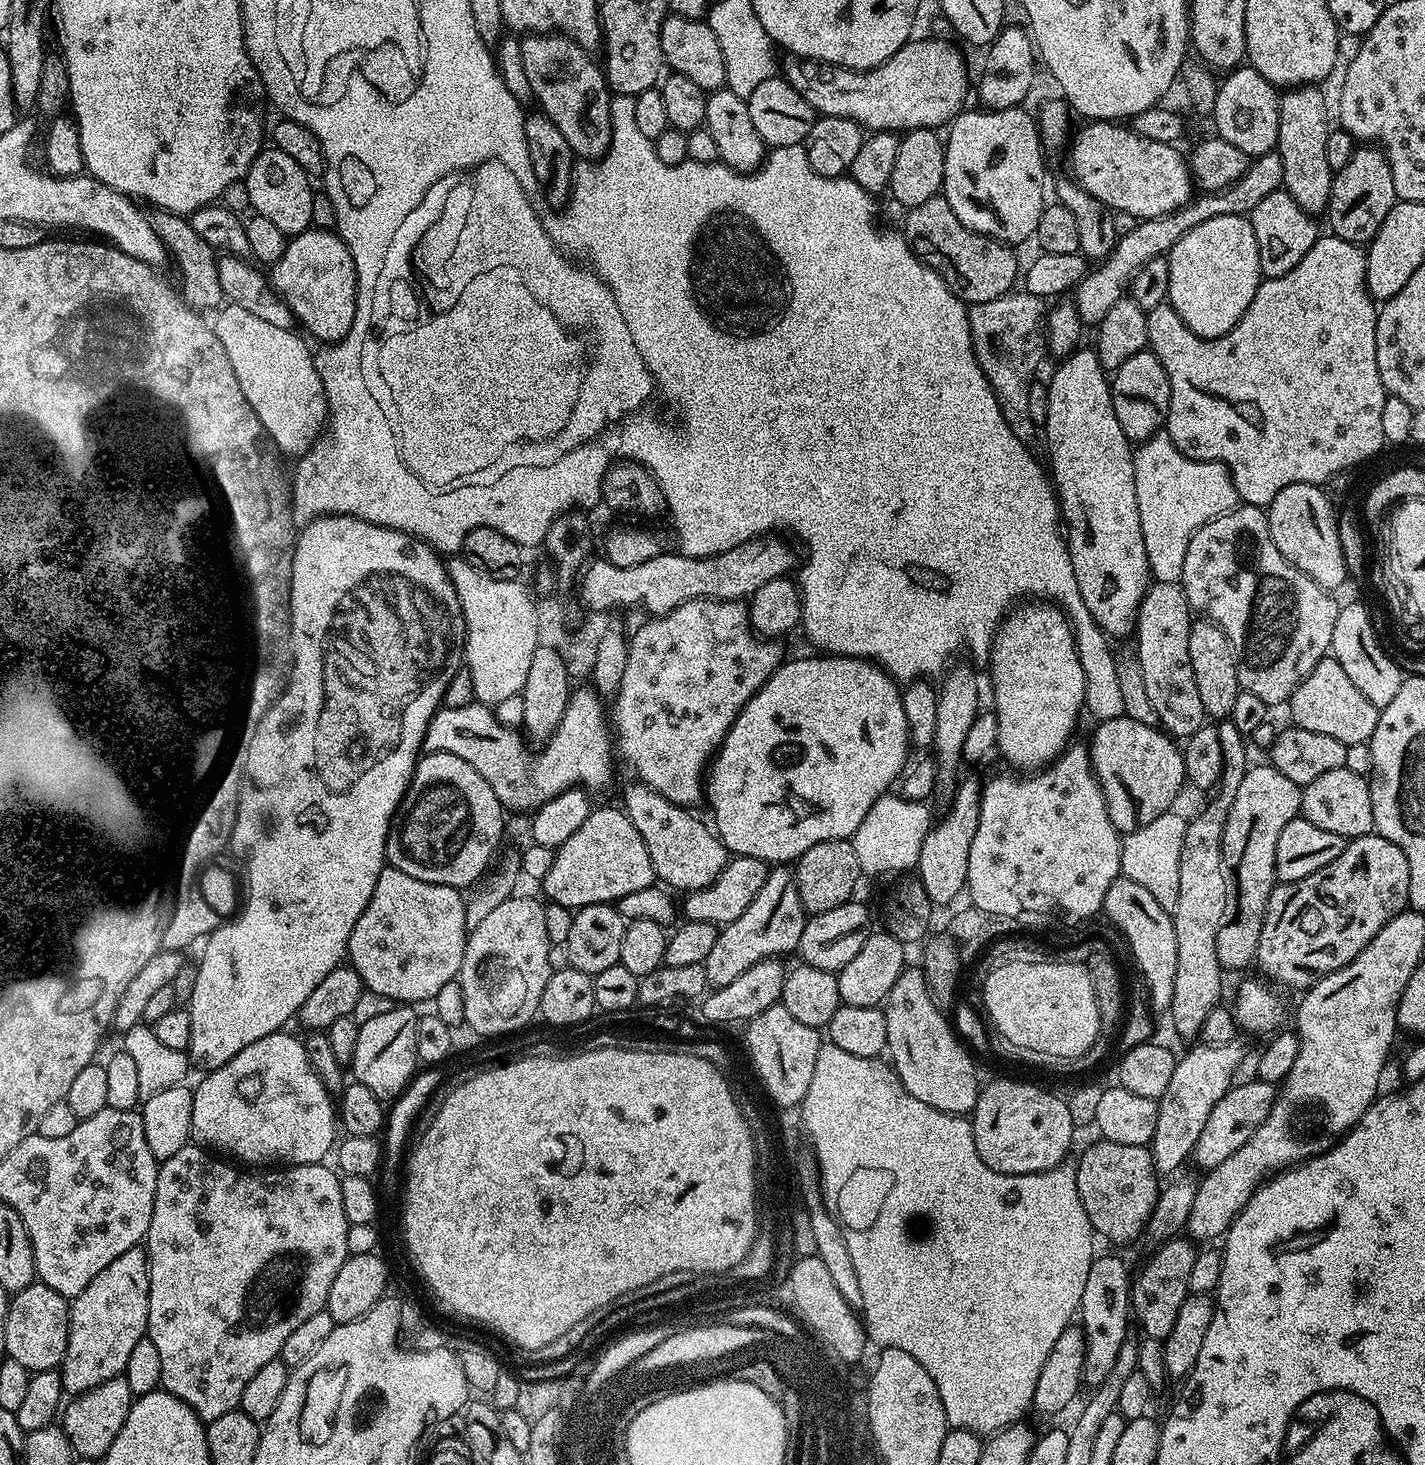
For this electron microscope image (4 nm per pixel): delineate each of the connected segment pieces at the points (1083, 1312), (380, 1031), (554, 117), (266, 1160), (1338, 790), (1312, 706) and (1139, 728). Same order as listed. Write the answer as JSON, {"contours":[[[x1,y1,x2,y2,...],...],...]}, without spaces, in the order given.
{"contours":[[[1100,1256,1093,1259,1090,1274,1086,1277,1086,1286,1082,1289,1082,1302,1078,1313,1079,1327,1084,1330,1086,1338,1086,1362,1084,1363,1084,1384,1095,1386,1106,1382,1114,1362,1118,1362,1118,1350,1122,1350,1124,1341,1129,1339,1128,1320,1130,1324,1130,1272,1120,1256]],[[388,1006,385,1012,360,1024,358,1044,350,1063,355,1083,366,1086,382,1102,395,1101,418,1071,416,1039,420,1016,412,1006]],[[559,33,528,34,520,40,525,75,534,92,534,98,550,122,570,142,573,152,580,158,599,158,608,151,612,141,611,93,603,69,589,57,589,51,575,40]],[[288,1030,266,1034,266,1038,250,1042,246,1050,230,1058,230,1062,221,1068,211,1069,205,1076,208,1077,200,1085,195,1085,192,1093,192,1135,197,1145,207,1146,221,1157,241,1160,236,1162,244,1166,319,1164,328,1151,328,1155,333,1151,338,1140,338,1108,333,1093,329,1092,310,1062,299,1035,291,1036]],[[1352,766,1330,770,1322,774,1322,778,1314,778,1314,782,1303,785,1300,810,1303,819,1314,822,1314,826,1322,826,1322,830,1330,830,1330,834,1345,838,1369,835,1374,822,1372,785,1365,777,1363,780]],[[1331,654,1324,657,1310,670,1310,674,1294,690,1286,708,1292,711,1291,723,1302,730,1314,730,1314,734,1326,734,1330,738,1338,738,1338,742,1349,746,1367,745,1374,734,1374,726,1378,726,1380,709,1350,682,1350,677]],[[1126,715,1099,721,1095,727,1096,733,1092,736,1092,744,1090,743,1092,771,1096,773,1096,781,1106,798,1106,810,1110,814,1110,822,1114,822,1116,831,1121,834,1133,832,1142,824,1154,822,1154,818,1169,811,1176,795,1186,783,1181,745,1159,727,1143,724]]]}

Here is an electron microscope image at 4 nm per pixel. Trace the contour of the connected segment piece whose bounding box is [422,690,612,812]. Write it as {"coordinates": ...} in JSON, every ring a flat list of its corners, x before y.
{"coordinates":[[573,691,562,722,558,722,558,730,543,745,544,752,538,753,536,760,524,745,525,737,517,729,502,726,495,711,479,702,437,710,424,735,422,748,425,753,449,752,462,758,462,762,470,762,474,770,490,782,490,790,494,790,505,810,535,810,579,784,593,790,611,782,612,736,608,733,608,720,600,703,601,697,595,691]]}

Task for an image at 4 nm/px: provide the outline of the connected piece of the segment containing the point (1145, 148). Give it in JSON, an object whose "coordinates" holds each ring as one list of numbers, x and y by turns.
{"coordinates":[[1093,120,1083,125,1080,133,1070,140,1072,148,1071,179,1075,180,1098,202,1102,202,1113,212,1134,214,1137,222,1158,218,1186,206,1194,195,1194,181,1188,170,1187,159,1180,156,1179,147,1166,142,1154,142,1154,138,1142,138,1142,134,1133,132,1131,127,1110,120]]}

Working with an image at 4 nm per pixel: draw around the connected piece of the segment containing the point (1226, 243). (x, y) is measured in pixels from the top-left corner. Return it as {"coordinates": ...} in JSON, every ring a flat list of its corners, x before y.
{"coordinates":[[1247,215,1219,216,1210,218,1210,222,1202,222,1202,226,1194,226,1170,249,1166,257,1170,270,1170,286,1167,303,1186,322,1194,334,1207,340,1226,334,1246,314,1250,302,1254,302,1254,294,1262,279,1258,262,1258,242,1254,238,1251,219]]}

